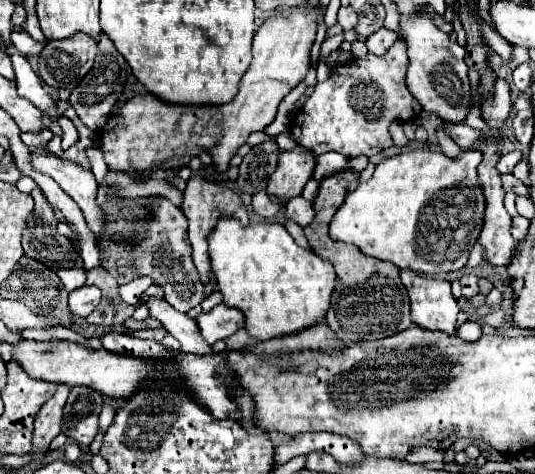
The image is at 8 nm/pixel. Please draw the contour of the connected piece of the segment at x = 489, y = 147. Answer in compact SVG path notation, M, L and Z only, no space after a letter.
M483 133L483 139L477 141L473 149L483 153L483 163L479 165L479 177L481 177L481 185L483 185L485 199L487 199L487 209L485 209L485 225L483 225L479 241L485 247L485 261L489 261L491 265L509 265L509 261L513 259L513 253L517 249L517 241L511 237L511 217L509 217L509 213L503 207L505 191L501 187L499 173L495 169L499 153L497 153L497 145L495 145L493 133Z

